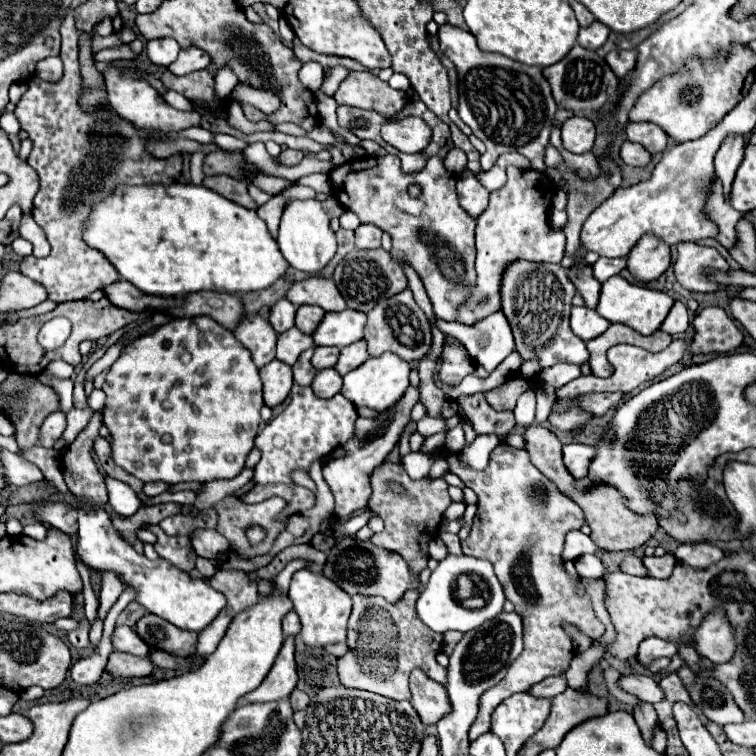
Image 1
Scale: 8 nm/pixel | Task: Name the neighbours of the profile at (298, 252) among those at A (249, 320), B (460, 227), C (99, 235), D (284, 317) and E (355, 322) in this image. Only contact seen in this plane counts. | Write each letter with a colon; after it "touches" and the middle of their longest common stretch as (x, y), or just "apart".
A: apart
B: touches (339, 202)
C: touches (282, 254)
D: apart
E: apart

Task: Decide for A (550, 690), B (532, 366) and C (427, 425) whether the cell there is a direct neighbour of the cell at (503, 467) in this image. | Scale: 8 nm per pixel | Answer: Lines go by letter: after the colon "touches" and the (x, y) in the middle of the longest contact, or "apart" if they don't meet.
A: touches (544, 679)
B: apart
C: apart

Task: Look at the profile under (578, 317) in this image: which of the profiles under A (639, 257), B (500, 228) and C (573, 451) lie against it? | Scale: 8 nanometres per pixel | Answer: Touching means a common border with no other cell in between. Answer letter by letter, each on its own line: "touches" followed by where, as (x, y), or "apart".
A: apart
B: apart
C: apart

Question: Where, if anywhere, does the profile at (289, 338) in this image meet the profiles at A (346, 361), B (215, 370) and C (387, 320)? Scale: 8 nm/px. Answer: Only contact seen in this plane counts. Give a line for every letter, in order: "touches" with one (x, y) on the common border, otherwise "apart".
A: apart
B: apart
C: apart

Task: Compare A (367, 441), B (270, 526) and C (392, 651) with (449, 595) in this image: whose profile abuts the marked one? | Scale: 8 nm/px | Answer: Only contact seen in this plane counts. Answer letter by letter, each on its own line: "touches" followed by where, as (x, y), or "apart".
A: apart
B: apart
C: touches (421, 619)

